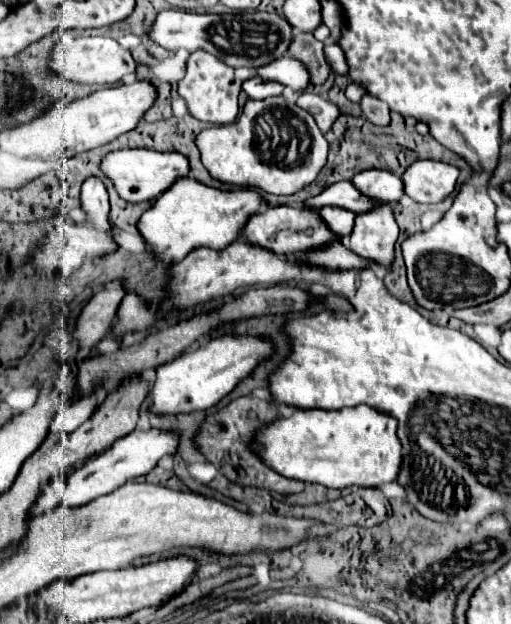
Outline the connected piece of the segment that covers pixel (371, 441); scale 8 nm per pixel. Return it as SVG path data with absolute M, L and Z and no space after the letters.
M369 406L343 410L299 410L289 418L267 424L255 442L257 454L275 472L303 482L319 482L327 488L365 486L375 488L397 480L403 452L397 436L397 420Z

